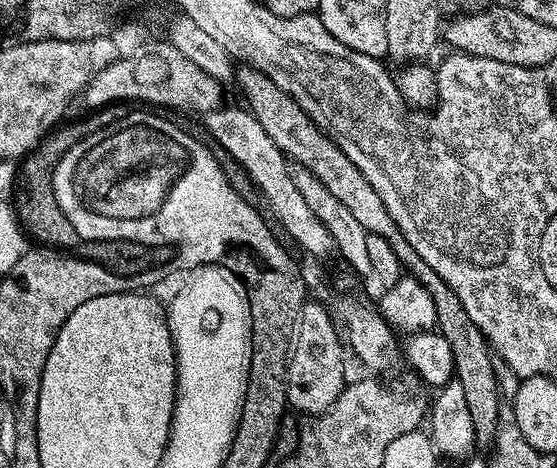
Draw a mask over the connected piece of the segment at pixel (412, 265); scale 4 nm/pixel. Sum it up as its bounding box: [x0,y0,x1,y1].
[234,64,502,448]

